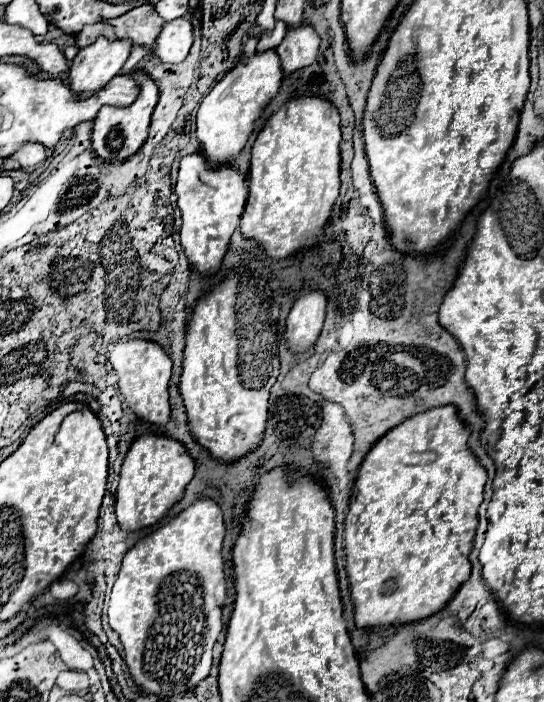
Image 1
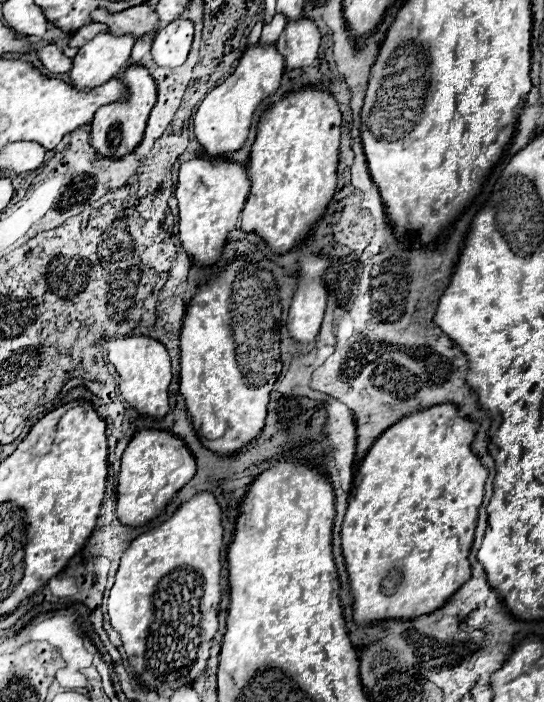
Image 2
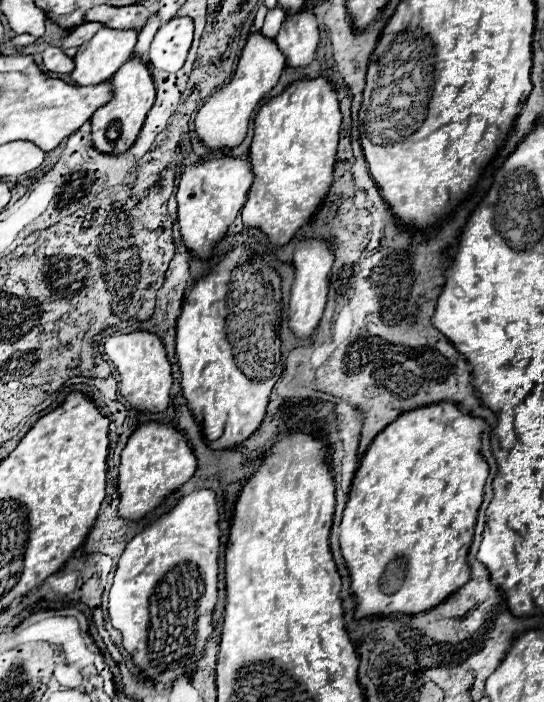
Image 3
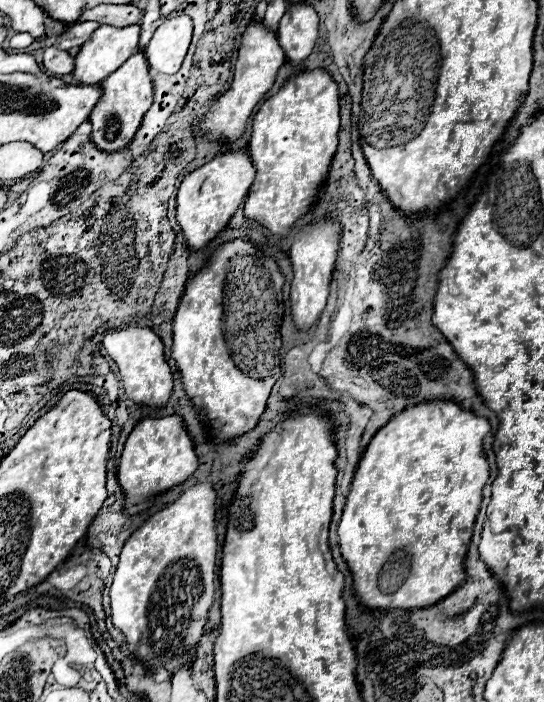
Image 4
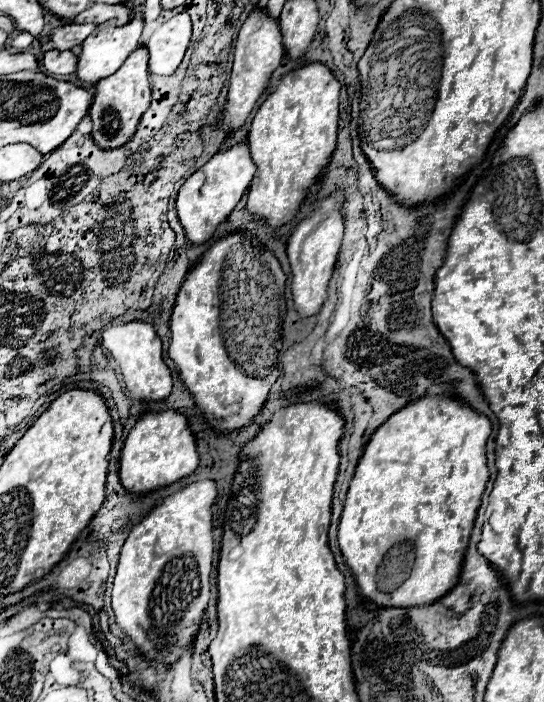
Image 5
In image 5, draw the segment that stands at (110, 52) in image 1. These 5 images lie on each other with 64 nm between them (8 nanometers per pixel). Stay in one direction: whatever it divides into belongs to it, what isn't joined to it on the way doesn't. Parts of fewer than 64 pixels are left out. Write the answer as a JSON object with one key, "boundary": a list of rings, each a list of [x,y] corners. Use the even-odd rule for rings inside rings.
{"boundary":[[[136,6],[136,14],[132,16],[132,20],[124,26],[112,26],[112,24],[98,24],[96,30],[84,40],[82,44],[82,52],[78,56],[78,78],[84,82],[96,82],[102,80],[106,76],[112,76],[122,64],[124,60],[140,46],[140,34],[144,28],[144,18],[142,18],[142,6]]]}

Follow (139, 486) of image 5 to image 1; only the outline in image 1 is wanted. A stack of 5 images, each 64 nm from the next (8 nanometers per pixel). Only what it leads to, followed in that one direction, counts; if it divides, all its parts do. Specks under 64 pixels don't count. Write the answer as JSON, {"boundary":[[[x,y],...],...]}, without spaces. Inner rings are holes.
{"boundary":[[[142,434],[126,452],[120,482],[116,488],[116,516],[122,530],[140,530],[156,524],[182,498],[184,488],[194,478],[194,460],[184,444],[166,436]]]}

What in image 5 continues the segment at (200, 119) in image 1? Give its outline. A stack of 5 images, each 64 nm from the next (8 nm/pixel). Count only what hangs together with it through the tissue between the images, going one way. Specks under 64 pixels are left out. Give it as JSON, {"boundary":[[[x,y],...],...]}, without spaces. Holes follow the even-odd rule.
{"boundary":[[[252,10],[252,14],[246,18],[246,22],[242,24],[238,38],[236,38],[236,46],[234,46],[234,64],[232,64],[232,72],[230,72],[230,88],[228,88],[228,96],[226,96],[226,104],[224,104],[224,112],[222,112],[222,126],[224,130],[232,132],[238,130],[248,114],[252,112],[254,104],[258,102],[260,94],[266,90],[270,74],[280,66],[280,60],[284,56],[284,48],[282,48],[282,34],[278,32],[278,22],[274,18],[270,18],[266,14],[266,10]]]}

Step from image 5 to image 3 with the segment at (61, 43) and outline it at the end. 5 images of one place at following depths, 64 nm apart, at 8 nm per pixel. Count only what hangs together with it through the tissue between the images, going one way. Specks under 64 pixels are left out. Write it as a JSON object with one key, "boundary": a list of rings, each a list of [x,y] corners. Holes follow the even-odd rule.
{"boundary":[[[84,22],[76,28],[70,30],[70,34],[62,40],[62,48],[72,48],[72,46],[80,46],[84,42],[90,40],[90,36],[94,36],[98,30],[102,28],[102,22]]]}

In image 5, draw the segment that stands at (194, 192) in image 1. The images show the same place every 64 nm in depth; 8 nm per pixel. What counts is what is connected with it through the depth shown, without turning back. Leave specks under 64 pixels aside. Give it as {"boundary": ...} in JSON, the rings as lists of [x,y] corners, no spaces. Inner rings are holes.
{"boundary":[[[236,144],[228,148],[226,152],[214,154],[198,172],[194,172],[184,182],[184,186],[178,190],[178,196],[176,196],[176,210],[178,210],[180,224],[184,226],[186,238],[192,244],[206,242],[214,234],[216,226],[228,218],[228,214],[240,202],[242,194],[248,190],[254,172],[256,172],[256,166],[250,160],[248,146]],[[216,166],[222,166],[222,168],[216,168]],[[208,172],[214,172],[214,176],[208,176]],[[216,172],[220,172],[220,176],[216,176]]]}

